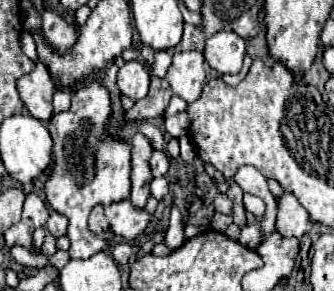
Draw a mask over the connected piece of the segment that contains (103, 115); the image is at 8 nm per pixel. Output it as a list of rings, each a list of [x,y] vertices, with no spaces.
[[[88,79],[74,91],[72,107],[64,113],[56,113],[46,123],[46,127],[52,135],[52,141],[54,141],[54,151],[52,151],[52,167],[50,167],[50,175],[46,179],[44,191],[46,191],[48,205],[56,213],[62,213],[68,219],[70,259],[88,259],[100,251],[110,249],[110,241],[96,237],[94,233],[88,231],[86,219],[94,205],[110,205],[110,203],[130,197],[130,151],[132,151],[132,147],[130,147],[130,143],[120,141],[116,137],[112,137],[110,133],[106,133],[106,123],[108,123],[110,115],[112,115],[112,99],[110,99],[108,89],[104,87],[104,83],[100,79]]]

